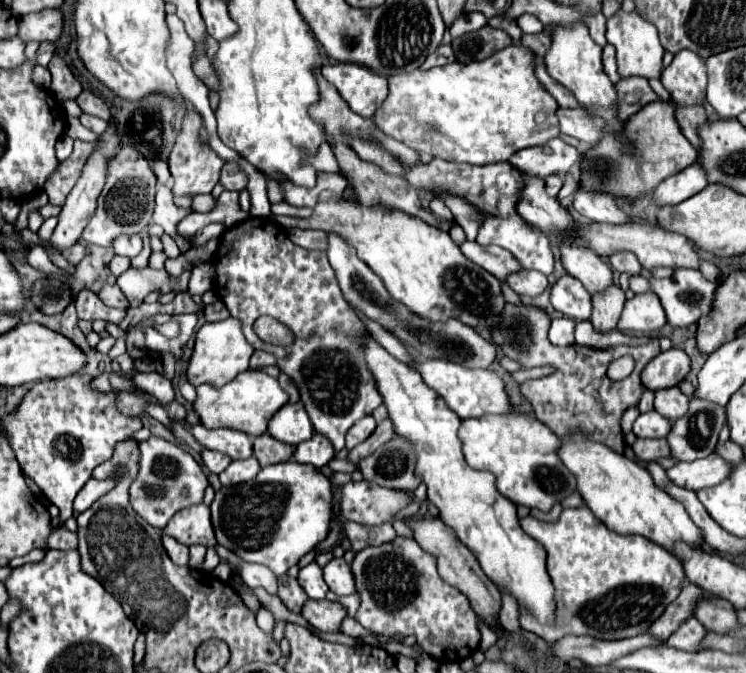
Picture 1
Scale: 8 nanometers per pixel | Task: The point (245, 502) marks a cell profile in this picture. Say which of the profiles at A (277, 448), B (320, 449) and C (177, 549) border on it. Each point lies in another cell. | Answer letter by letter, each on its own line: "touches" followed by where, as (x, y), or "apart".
A: touches (280, 462)
B: touches (306, 463)
C: apart

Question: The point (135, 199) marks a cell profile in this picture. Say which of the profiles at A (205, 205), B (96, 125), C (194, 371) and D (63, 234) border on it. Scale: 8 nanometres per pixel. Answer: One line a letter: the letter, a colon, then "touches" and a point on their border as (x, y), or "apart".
A: apart
B: apart
C: apart
D: touches (99, 193)

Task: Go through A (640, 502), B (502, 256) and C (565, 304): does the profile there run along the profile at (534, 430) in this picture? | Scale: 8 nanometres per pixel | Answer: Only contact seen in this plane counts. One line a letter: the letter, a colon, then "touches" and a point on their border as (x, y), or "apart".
A: touches (565, 465)
B: apart
C: apart

